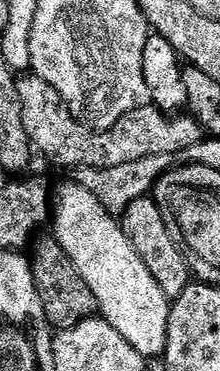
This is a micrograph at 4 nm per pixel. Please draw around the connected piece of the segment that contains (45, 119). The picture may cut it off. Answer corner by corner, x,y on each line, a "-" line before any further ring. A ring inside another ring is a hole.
35,72
18,81
18,96
22,104
22,124
30,136
37,155
45,154
56,166
71,168
119,168
146,160
146,156
180,155
202,142
202,131
190,116
169,116
151,104
139,106
109,130
91,130
68,110
68,105
-
29,77
29,78
28,78
-
184,117
184,118
180,118

